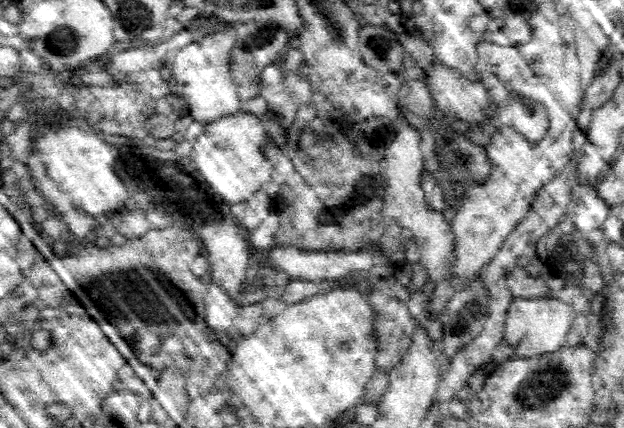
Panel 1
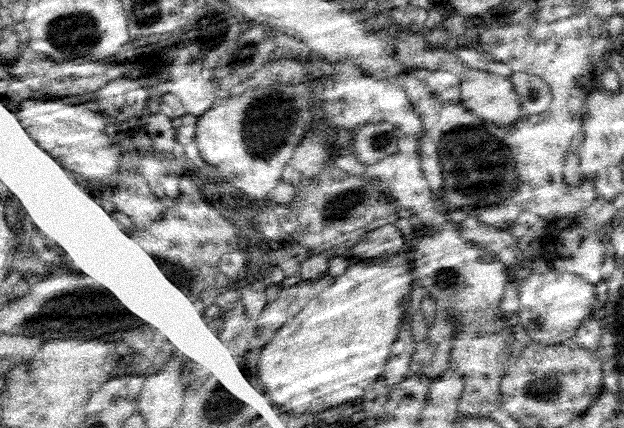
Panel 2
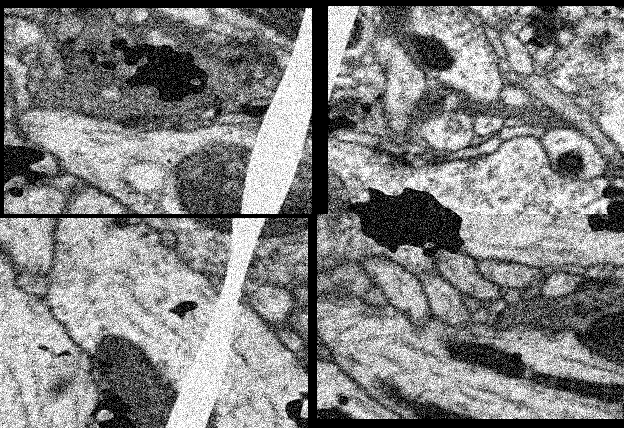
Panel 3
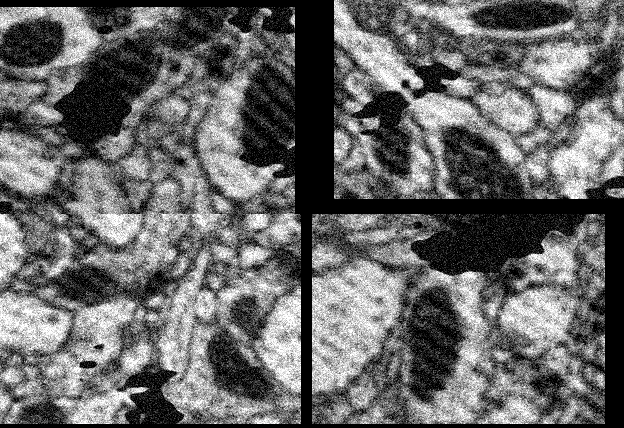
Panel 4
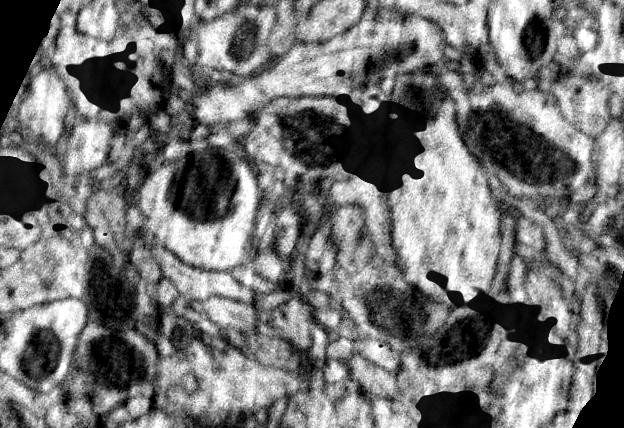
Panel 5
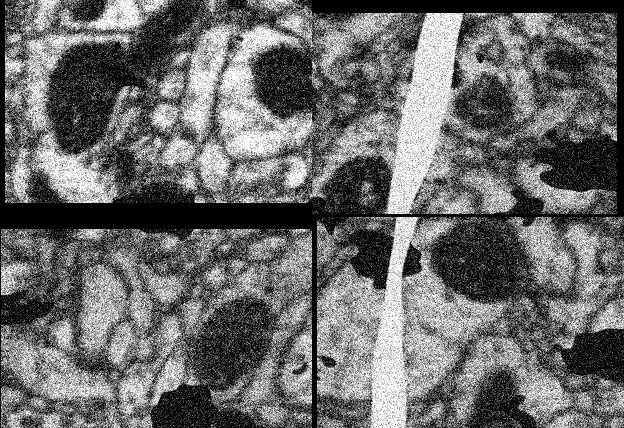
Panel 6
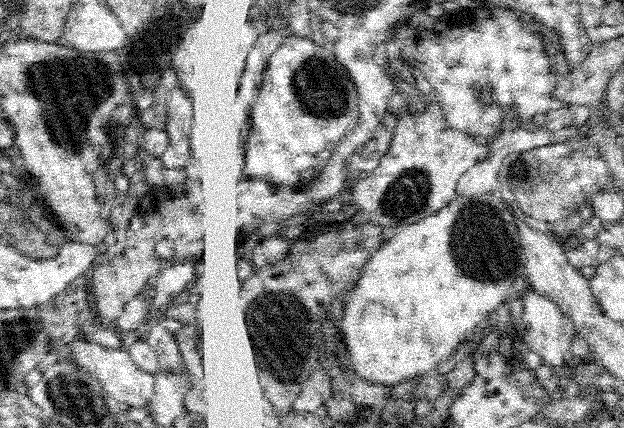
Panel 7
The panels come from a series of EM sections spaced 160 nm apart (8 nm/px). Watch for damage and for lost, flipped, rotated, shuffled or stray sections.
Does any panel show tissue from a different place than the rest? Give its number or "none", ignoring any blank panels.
3

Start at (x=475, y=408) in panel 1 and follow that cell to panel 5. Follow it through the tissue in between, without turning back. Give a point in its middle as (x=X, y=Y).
(x=585, y=101)

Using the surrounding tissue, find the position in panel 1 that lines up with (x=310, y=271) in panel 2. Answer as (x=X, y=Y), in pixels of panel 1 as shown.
(x=289, y=278)

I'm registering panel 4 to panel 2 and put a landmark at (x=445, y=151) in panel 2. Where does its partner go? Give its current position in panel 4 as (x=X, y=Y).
(x=445, y=143)

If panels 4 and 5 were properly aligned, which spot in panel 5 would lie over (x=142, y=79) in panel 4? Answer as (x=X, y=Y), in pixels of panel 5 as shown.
(x=126, y=295)

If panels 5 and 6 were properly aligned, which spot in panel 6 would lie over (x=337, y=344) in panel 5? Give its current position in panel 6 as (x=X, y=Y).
(x=181, y=300)

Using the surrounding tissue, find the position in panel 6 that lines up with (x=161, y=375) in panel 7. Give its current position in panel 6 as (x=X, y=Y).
(x=150, y=399)

